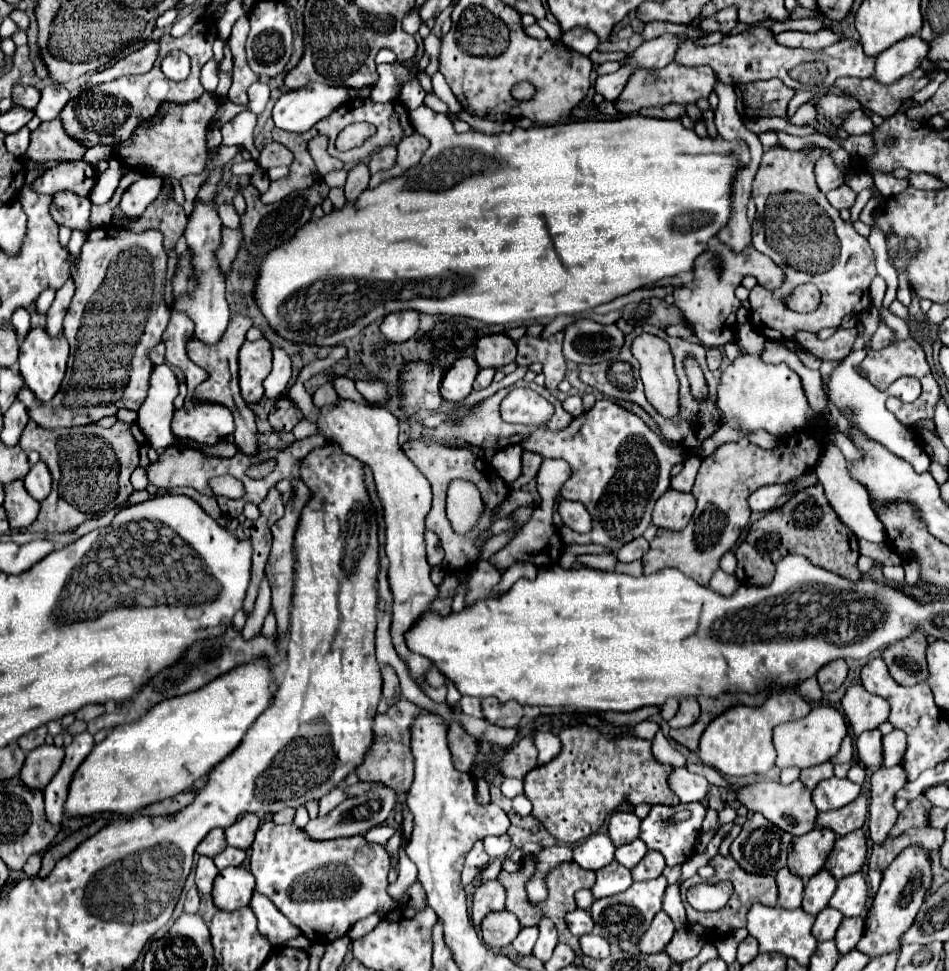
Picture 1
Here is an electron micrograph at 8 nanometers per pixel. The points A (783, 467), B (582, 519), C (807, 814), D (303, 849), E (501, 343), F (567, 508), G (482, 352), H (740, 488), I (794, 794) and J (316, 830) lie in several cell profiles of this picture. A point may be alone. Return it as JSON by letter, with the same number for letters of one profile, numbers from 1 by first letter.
{"A":1,"B":2,"C":3,"D":4,"E":5,"F":2,"G":5,"H":1,"I":3,"J":6}

